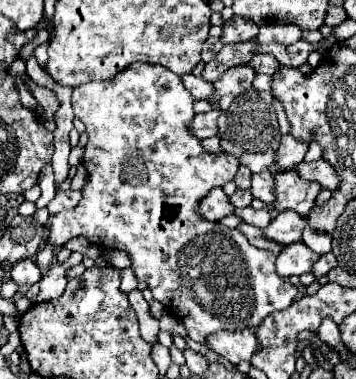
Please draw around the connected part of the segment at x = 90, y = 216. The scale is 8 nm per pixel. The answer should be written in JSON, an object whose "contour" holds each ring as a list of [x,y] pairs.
{"contour":[[[139,63],[139,65],[131,65],[129,69],[117,73],[115,79],[109,79],[109,81],[91,81],[91,83],[85,83],[77,89],[73,89],[73,111],[75,115],[85,123],[87,127],[87,133],[89,133],[89,141],[85,145],[85,153],[83,153],[83,167],[87,169],[87,183],[85,187],[81,189],[83,193],[83,199],[79,201],[79,205],[75,209],[69,209],[69,211],[61,211],[57,213],[53,219],[51,219],[51,237],[48,238],[49,243],[45,244],[45,249],[37,255],[37,265],[45,271],[51,261],[53,261],[53,249],[55,245],[65,245],[69,239],[77,237],[77,235],[83,235],[87,237],[91,243],[99,245],[99,247],[105,247],[105,249],[123,249],[129,257],[131,257],[131,269],[137,277],[139,283],[145,283],[153,297],[163,303],[169,311],[177,311],[177,317],[183,321],[183,325],[187,327],[187,333],[191,339],[199,341],[199,343],[205,343],[207,335],[213,333],[213,331],[219,331],[219,329],[255,329],[267,315],[271,315],[273,311],[279,311],[279,309],[287,309],[291,305],[291,301],[295,299],[297,295],[297,287],[291,285],[289,279],[283,279],[275,273],[275,253],[271,251],[265,251],[265,249],[257,249],[253,247],[247,237],[243,233],[239,233],[237,229],[229,229],[221,223],[211,223],[211,221],[205,221],[199,217],[197,213],[197,207],[199,207],[199,201],[203,199],[203,195],[207,195],[213,187],[221,187],[225,185],[227,181],[233,181],[237,169],[239,169],[239,161],[235,157],[231,157],[229,153],[225,151],[217,151],[217,153],[207,153],[203,151],[203,147],[199,145],[199,139],[193,137],[187,129],[187,123],[193,119],[193,97],[191,93],[183,87],[181,83],[181,77],[177,77],[173,71],[165,69],[163,65],[145,65],[145,63]]]}

